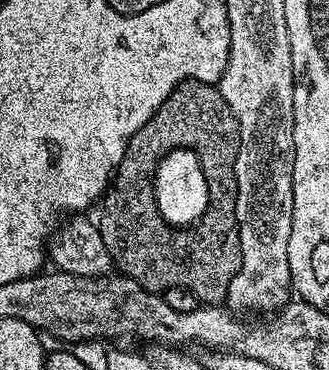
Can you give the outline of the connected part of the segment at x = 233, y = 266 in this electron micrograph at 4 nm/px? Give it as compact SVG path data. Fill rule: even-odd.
M187 80L181 82L154 110L153 116L132 136L124 156L120 160L114 177L101 199L102 215L96 218L104 248L112 256L119 275L136 280L146 290L165 292L170 289L184 289L202 304L222 304L226 302L228 284L242 263L242 249L238 247L238 227L236 226L236 156L240 148L240 128L228 100L218 91L217 85L209 82ZM173 150L191 150L200 160L202 171L208 184L210 203L201 218L193 226L181 228L170 226L162 219L162 213L154 199L154 171L162 157Z

